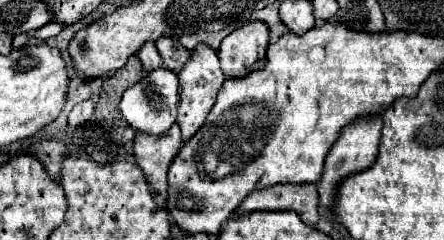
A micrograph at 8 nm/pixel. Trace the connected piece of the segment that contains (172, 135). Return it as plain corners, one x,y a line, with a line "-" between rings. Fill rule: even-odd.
177,124
169,130
169,134
163,134
163,138
147,138
145,134
135,136
135,158
159,208
167,208
167,170
179,154
179,148
181,134

